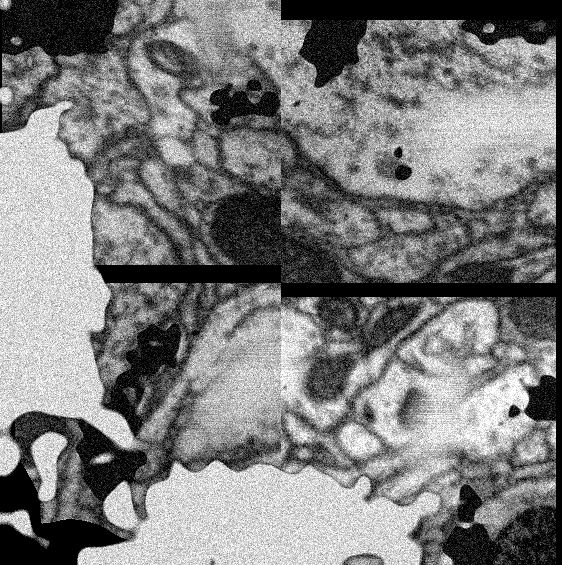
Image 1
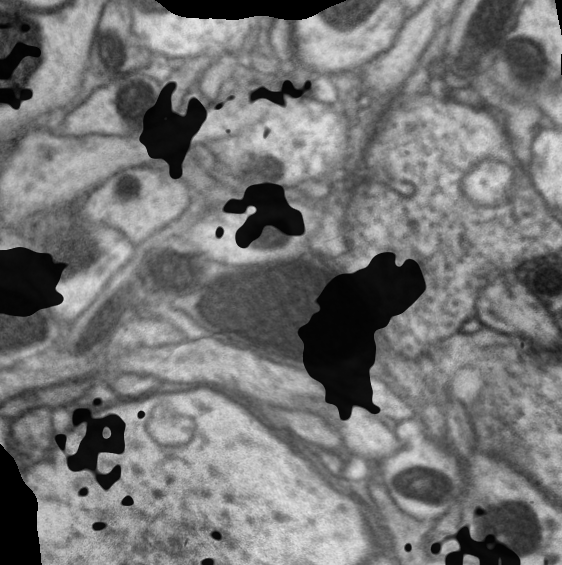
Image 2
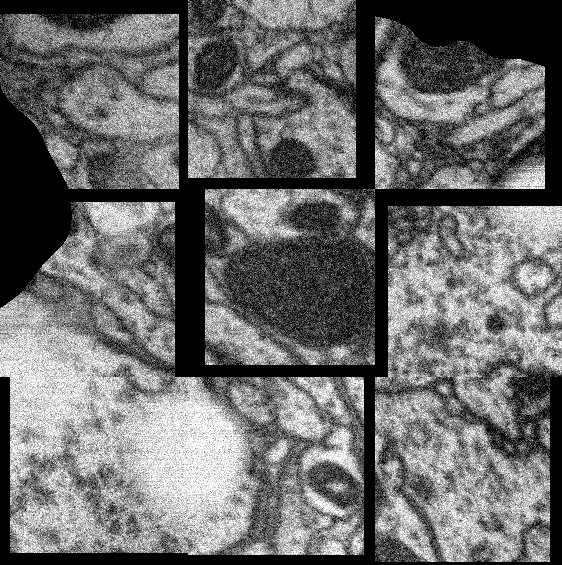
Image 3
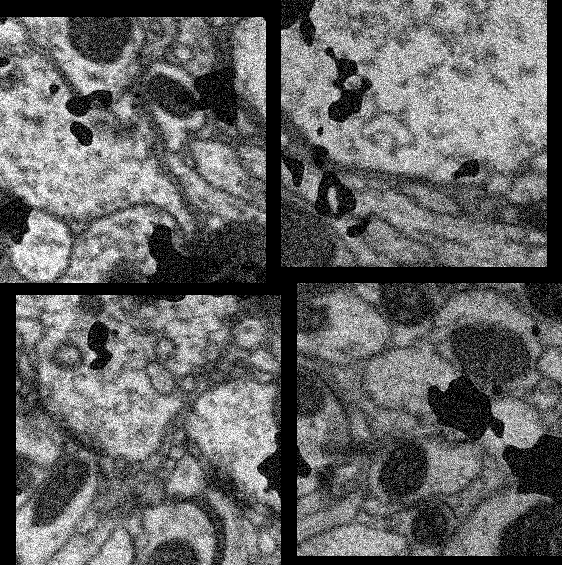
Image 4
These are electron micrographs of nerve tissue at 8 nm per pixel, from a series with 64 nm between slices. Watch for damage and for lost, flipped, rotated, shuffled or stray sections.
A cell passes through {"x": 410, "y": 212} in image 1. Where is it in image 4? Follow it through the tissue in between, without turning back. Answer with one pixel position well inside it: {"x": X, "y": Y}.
{"x": 437, "y": 202}

